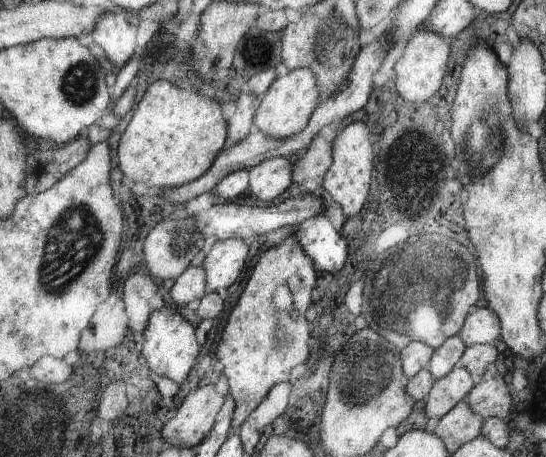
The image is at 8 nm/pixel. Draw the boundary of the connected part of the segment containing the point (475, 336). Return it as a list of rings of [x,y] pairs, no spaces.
[[[485,304],[477,306],[473,312],[469,312],[457,336],[461,336],[463,342],[469,346],[475,346],[475,344],[493,346],[493,342],[501,336],[501,324],[497,320],[497,314]]]

